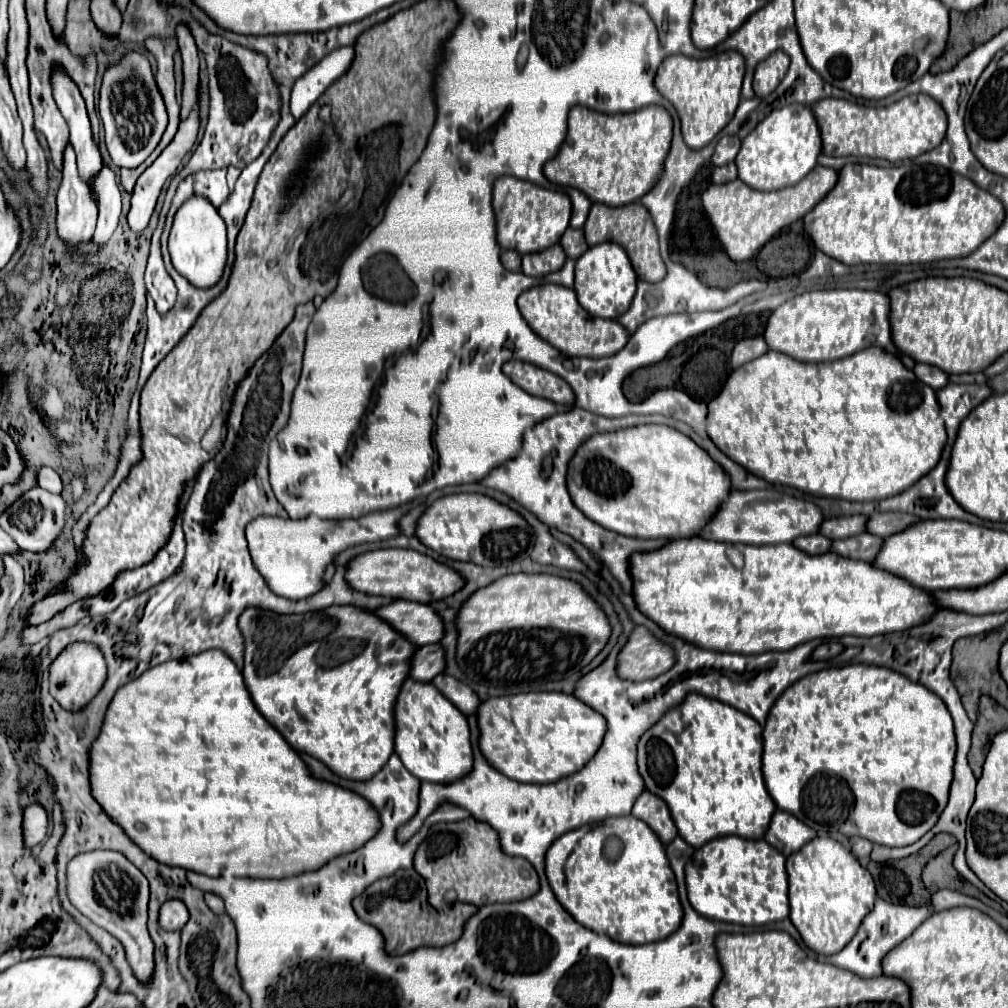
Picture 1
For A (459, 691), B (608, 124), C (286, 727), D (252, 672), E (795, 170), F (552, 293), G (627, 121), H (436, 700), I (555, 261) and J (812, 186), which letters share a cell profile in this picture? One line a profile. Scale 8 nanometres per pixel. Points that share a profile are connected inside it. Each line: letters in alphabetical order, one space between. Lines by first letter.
A
B G
C D
E
F
H
I
J

